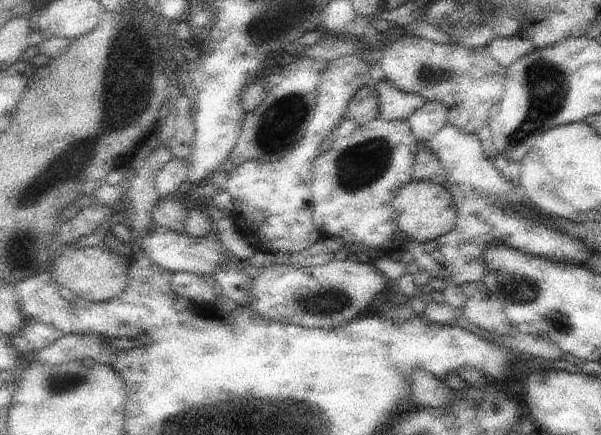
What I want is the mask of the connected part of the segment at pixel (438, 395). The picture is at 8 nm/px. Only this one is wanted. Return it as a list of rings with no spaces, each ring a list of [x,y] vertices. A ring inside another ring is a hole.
[[[420,369],[412,376],[412,399],[415,406],[444,409],[453,402],[454,390],[440,378]]]

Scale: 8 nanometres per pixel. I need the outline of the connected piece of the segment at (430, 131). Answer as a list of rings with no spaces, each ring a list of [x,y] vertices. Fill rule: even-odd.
[[[427,101],[407,122],[416,141],[425,144],[447,124],[448,110],[439,101]]]

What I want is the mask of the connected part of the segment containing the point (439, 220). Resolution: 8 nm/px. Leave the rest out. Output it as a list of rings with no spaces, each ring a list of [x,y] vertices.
[[[413,178],[404,188],[400,188],[392,204],[394,204],[396,222],[400,226],[402,238],[410,237],[422,244],[451,232],[457,220],[457,207],[451,193],[444,185],[434,182]]]

